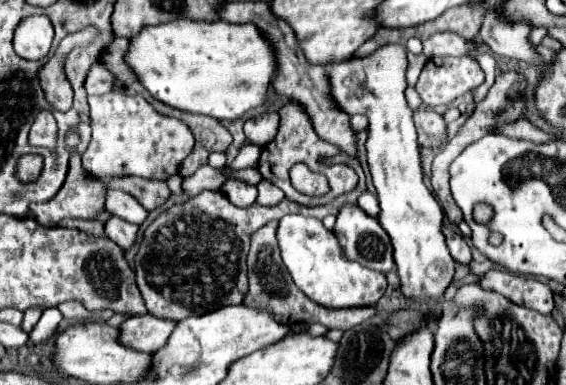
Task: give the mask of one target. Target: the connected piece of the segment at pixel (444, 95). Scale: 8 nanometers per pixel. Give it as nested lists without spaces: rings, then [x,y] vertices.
[[[431,57],[415,85],[429,107],[445,107],[457,97],[477,89],[485,73],[471,57]]]

